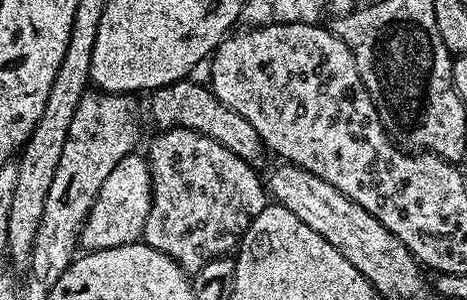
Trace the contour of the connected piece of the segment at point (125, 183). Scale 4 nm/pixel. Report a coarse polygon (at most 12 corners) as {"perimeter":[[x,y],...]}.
{"perimeter":[[130,153],[83,220],[87,251],[136,244],[150,206],[146,156]]}

